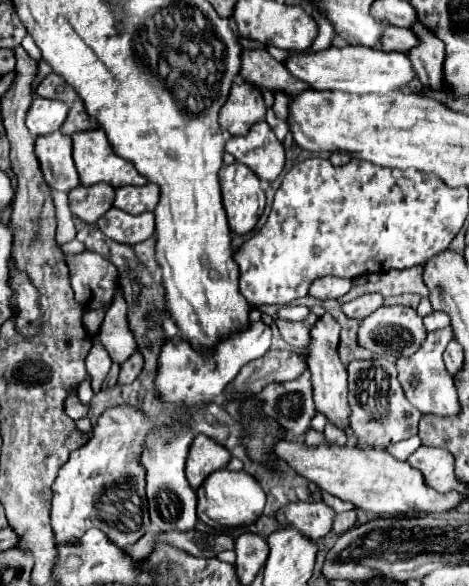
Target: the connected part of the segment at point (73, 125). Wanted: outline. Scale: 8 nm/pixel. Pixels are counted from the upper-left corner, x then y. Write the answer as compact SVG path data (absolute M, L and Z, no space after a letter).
M80 98L74 100L70 112L68 112L68 118L64 120L60 132L62 134L74 134L74 132L80 132L80 130L92 130L92 128L98 128L98 124L86 114L84 110L84 104Z

